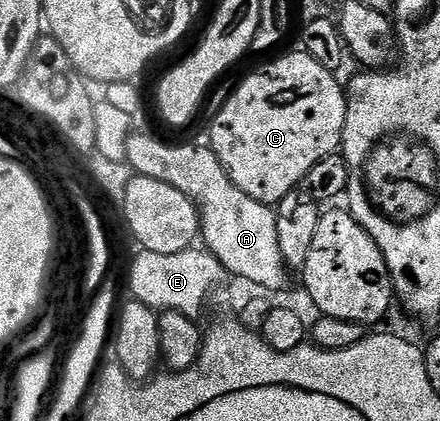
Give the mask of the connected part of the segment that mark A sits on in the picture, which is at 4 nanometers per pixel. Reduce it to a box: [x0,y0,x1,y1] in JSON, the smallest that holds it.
[126,133,289,291]

